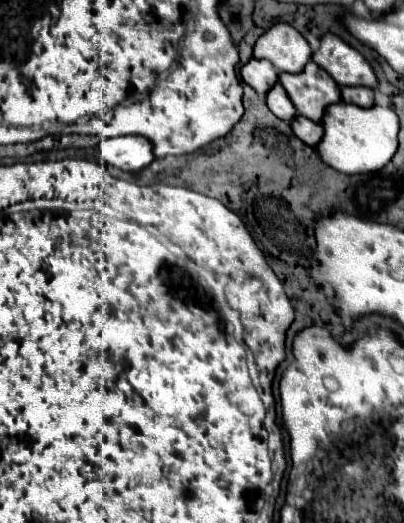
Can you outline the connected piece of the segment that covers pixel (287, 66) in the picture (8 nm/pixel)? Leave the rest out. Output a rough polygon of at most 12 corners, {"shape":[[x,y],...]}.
{"shape":[[277,23],[257,39],[253,57],[279,73],[301,73],[311,47]]}

